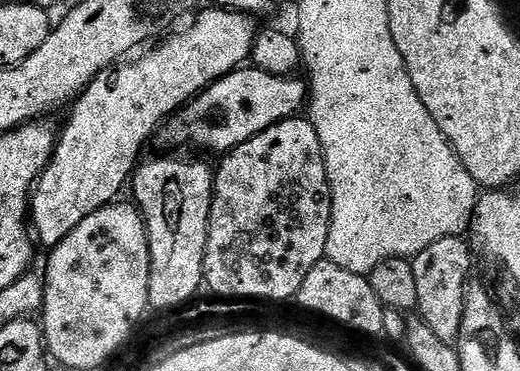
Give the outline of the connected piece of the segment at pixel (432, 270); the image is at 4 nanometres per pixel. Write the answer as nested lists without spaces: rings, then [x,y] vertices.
[[[464,236],[441,238],[412,258],[415,287],[419,290],[416,312],[439,339],[450,343],[456,342],[463,327],[465,289],[471,284],[469,272],[473,269],[473,253],[465,241]]]

